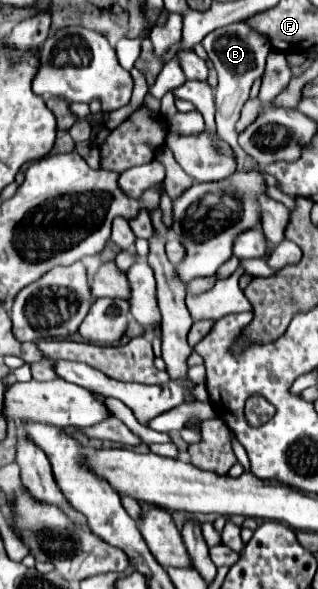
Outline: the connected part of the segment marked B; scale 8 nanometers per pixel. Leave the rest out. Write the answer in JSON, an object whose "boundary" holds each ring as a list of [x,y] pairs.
{"boundary":[[[236,22],[230,26],[224,26],[220,30],[210,32],[204,40],[202,40],[204,50],[208,52],[208,58],[212,60],[216,72],[218,72],[218,88],[216,88],[216,126],[218,126],[218,136],[224,138],[230,148],[236,152],[240,166],[246,166],[246,154],[242,152],[242,148],[236,142],[236,132],[234,132],[234,124],[240,116],[240,110],[244,106],[244,102],[248,100],[248,92],[254,84],[256,78],[262,76],[264,72],[264,64],[266,64],[266,56],[272,50],[268,38],[252,32],[246,24]]]}

